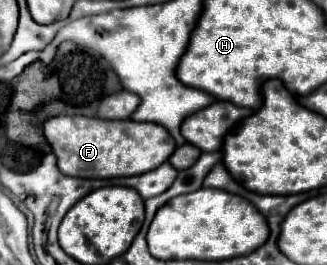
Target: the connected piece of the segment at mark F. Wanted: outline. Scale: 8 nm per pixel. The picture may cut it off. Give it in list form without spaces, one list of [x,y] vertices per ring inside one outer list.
[[[60,115],[44,121],[44,137],[58,157],[58,169],[64,175],[84,179],[140,175],[168,161],[168,157],[176,149],[172,135],[164,127],[160,127],[158,123],[138,123],[132,119],[106,121],[98,117]]]

